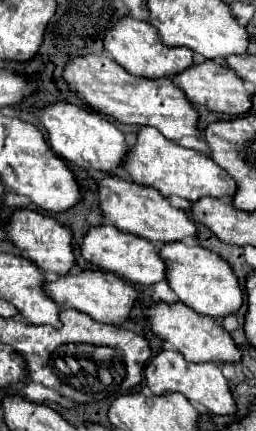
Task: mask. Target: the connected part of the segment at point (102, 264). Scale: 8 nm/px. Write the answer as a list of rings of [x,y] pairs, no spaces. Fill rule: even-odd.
[[[105,224],[105,226],[99,226],[99,228],[91,228],[83,236],[83,240],[79,244],[79,250],[81,250],[81,256],[87,262],[95,264],[101,270],[107,270],[107,272],[113,272],[113,274],[125,278],[127,282],[133,282],[133,284],[155,284],[159,280],[165,280],[165,264],[159,258],[159,248],[153,246],[149,240],[145,240],[141,236],[135,236],[135,234],[121,232],[115,226],[111,226],[111,224]]]

